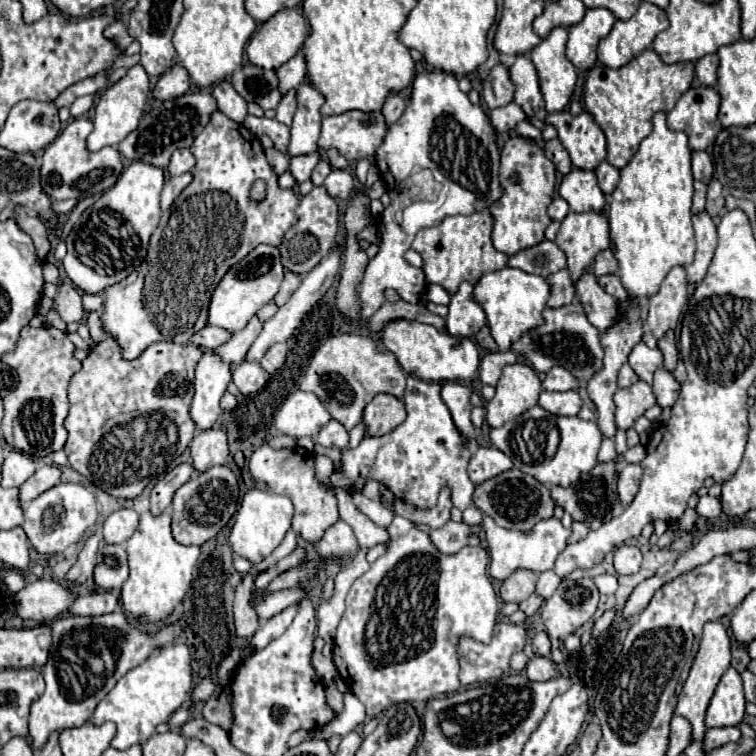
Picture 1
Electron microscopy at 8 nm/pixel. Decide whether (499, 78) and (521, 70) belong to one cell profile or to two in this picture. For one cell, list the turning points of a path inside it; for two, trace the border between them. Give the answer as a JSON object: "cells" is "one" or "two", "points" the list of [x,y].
{"cells":"two","points":[[510,67],[511,80],[513,81],[513,84],[515,84],[516,86],[514,101]]}

